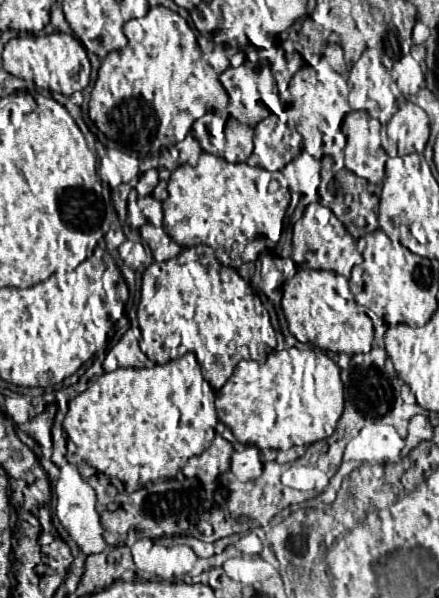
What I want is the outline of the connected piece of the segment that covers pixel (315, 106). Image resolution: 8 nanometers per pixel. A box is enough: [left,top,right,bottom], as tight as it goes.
[303,45,351,169]

